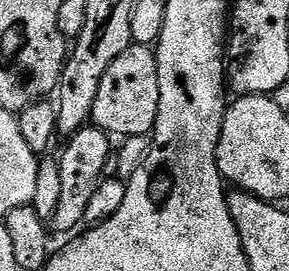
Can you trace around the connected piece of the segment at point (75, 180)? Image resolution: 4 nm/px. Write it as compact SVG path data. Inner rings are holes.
M85 125L76 131L65 143L64 152L58 155L60 172L62 173L62 194L58 200L58 210L50 220L53 232L72 231L76 226L81 226L86 217L86 208L98 185L106 177L108 159L114 154L114 143L107 131L100 130L95 125Z

